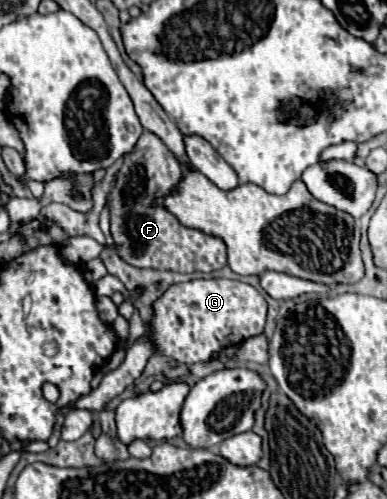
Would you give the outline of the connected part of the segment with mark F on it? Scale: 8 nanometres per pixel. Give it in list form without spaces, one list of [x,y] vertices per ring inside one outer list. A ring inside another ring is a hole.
[[[144,131],[132,153],[122,159],[116,183],[108,195],[110,209],[110,235],[116,245],[116,255],[138,269],[160,269],[160,271],[216,271],[226,265],[226,245],[214,235],[186,227],[164,207],[166,195],[182,181],[182,167],[166,145]]]

